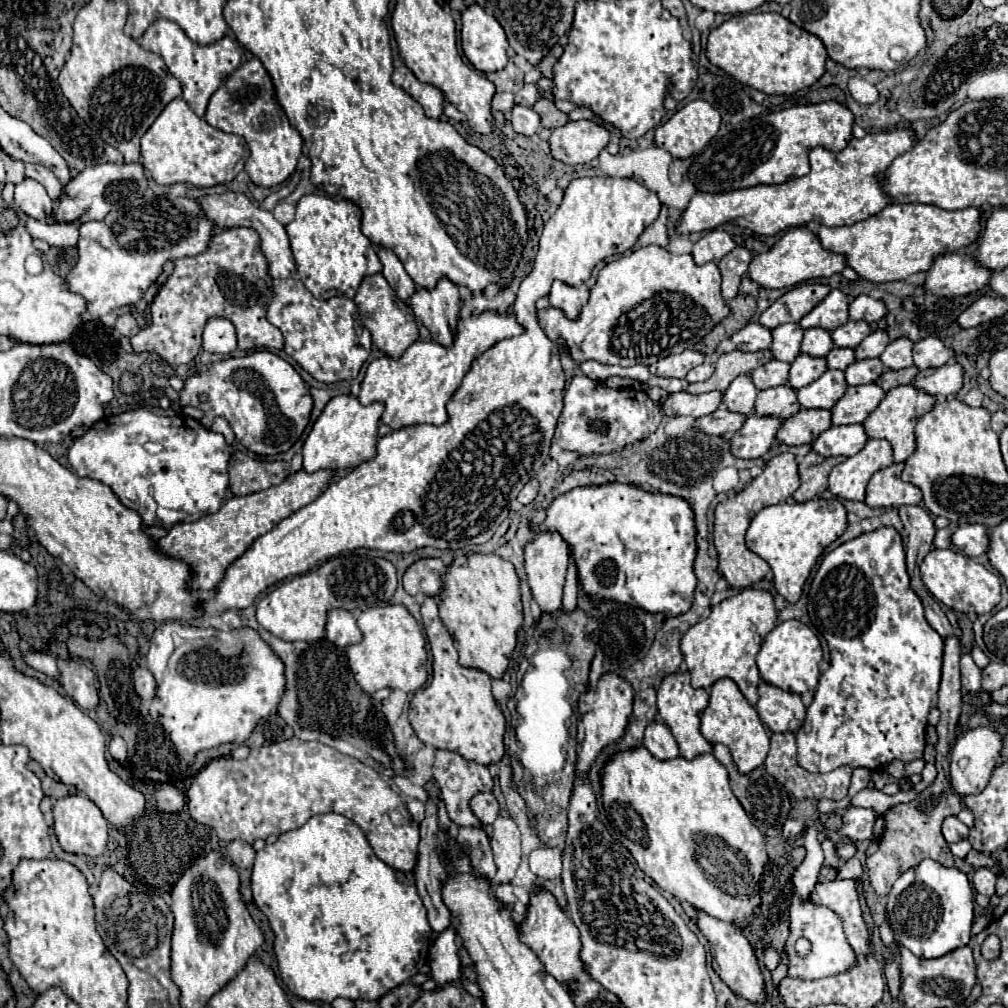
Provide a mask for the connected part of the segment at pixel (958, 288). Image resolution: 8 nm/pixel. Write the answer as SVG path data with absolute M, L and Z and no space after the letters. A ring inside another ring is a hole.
M947 253L935 259L923 287L939 297L969 295L989 285L993 271L981 267L973 255Z

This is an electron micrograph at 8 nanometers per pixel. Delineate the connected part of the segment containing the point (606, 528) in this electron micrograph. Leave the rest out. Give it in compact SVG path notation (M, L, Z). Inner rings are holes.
M617 481L605 483L605 485L575 487L575 489L567 491L565 495L557 497L547 509L545 523L539 525L539 527L533 527L533 529L535 529L535 533L541 533L541 531L557 531L557 533L561 533L561 537L569 543L569 547L573 551L573 557L575 557L577 569L579 569L579 581L581 581L583 591L587 595L597 595L599 599L613 599L613 601L619 601L619 603L627 603L629 597L631 597L641 609L645 609L649 613L663 613L665 617L681 615L681 613L689 611L689 607L693 603L693 593L695 593L695 587L697 587L697 577L695 577L695 571L693 571L693 563L695 563L695 555L697 555L697 543L695 543L697 529L695 529L693 509L691 509L689 501L683 499L683 497L665 495L665 493L649 493L643 487L637 487L637 485L631 485L631 483L617 483Z

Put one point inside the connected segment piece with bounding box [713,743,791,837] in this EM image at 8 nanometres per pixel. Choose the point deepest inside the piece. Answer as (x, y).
(766, 802)

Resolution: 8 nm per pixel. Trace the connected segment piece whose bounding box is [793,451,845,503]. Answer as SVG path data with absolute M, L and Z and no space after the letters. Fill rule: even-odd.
M809 451L799 461L799 475L801 475L801 487L795 491L793 499L803 503L813 497L819 497L827 489L827 477L831 469L845 461L843 457L821 457L815 451Z

